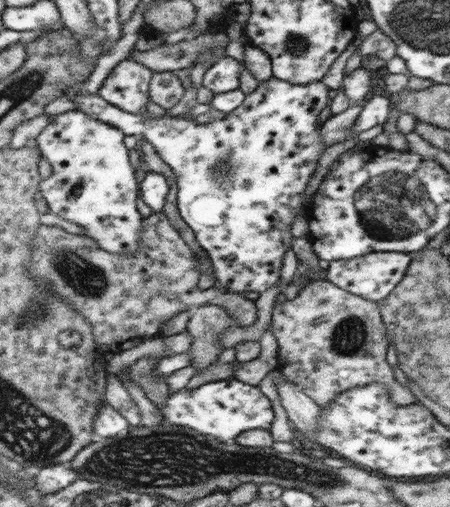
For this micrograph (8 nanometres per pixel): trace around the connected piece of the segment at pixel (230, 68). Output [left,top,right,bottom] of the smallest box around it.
[203,56,244,93]

